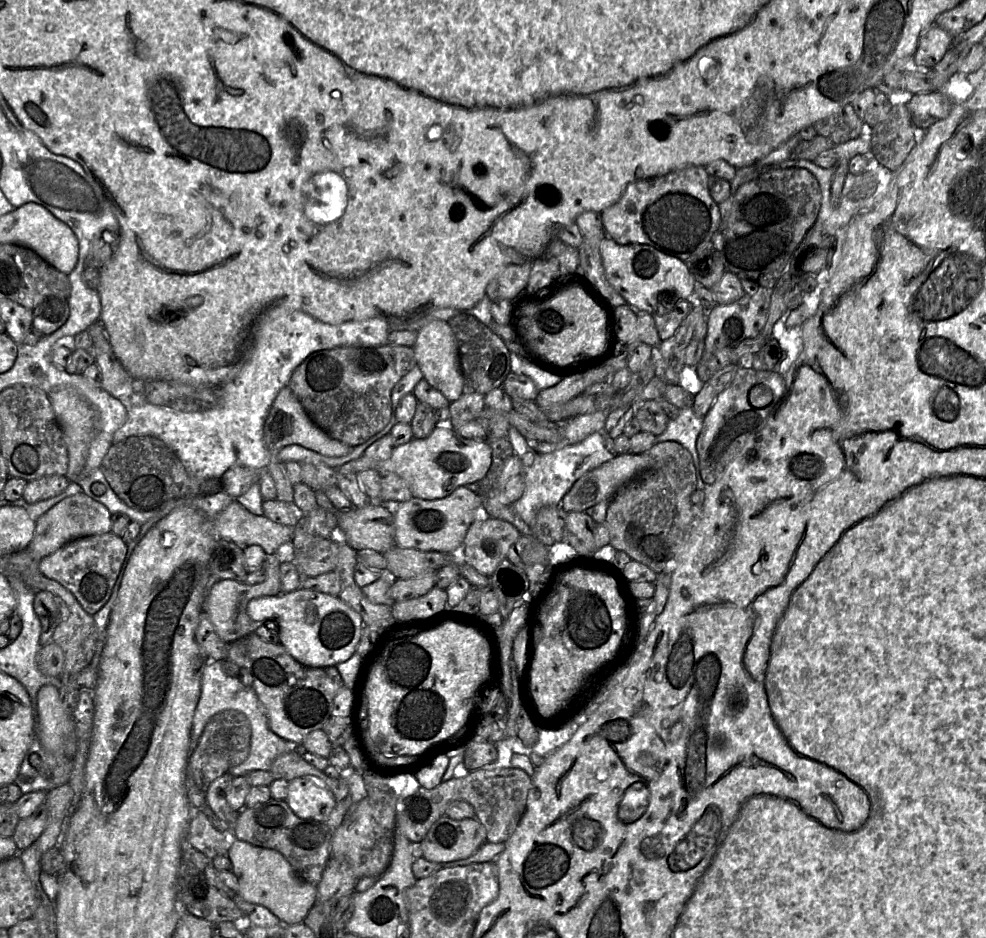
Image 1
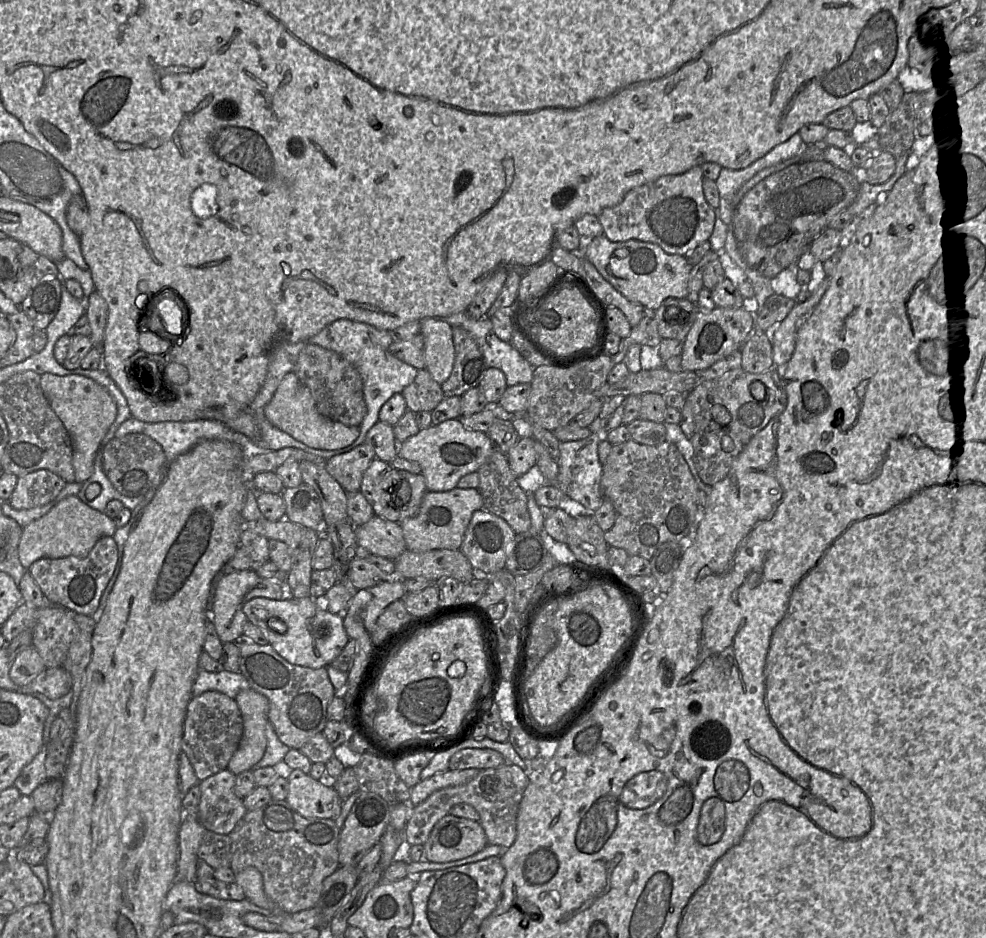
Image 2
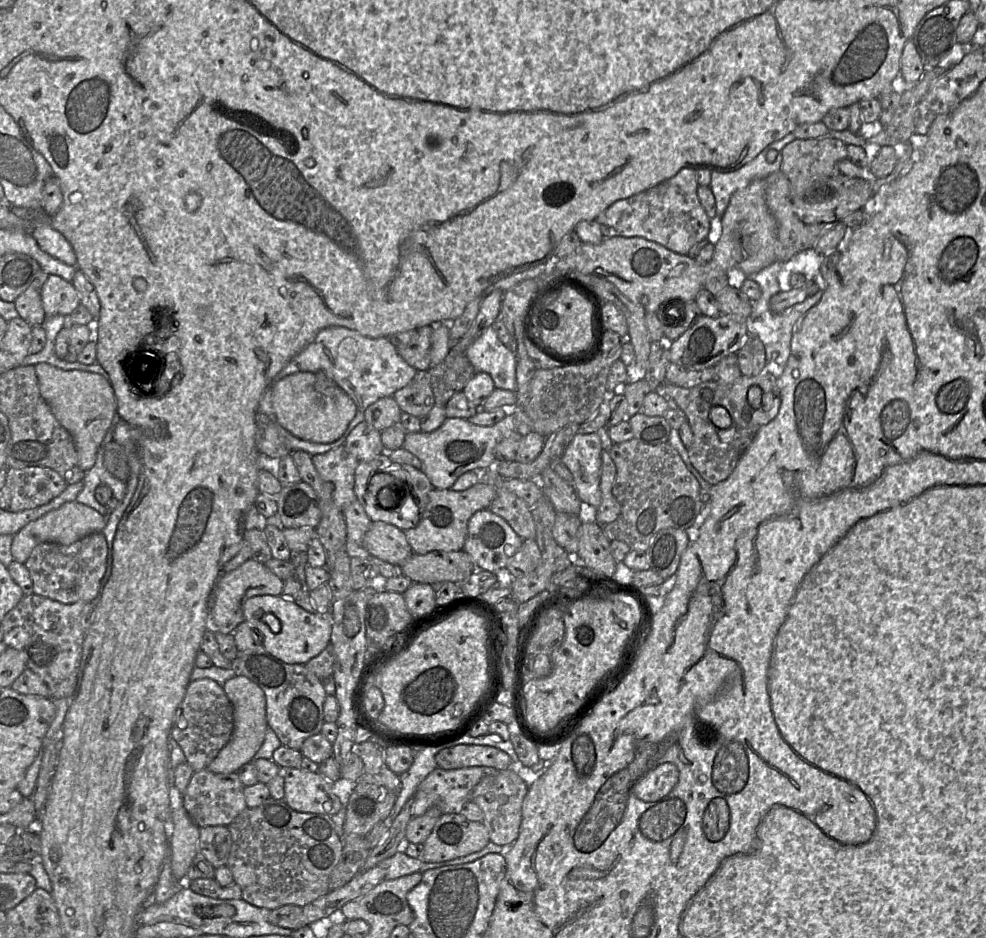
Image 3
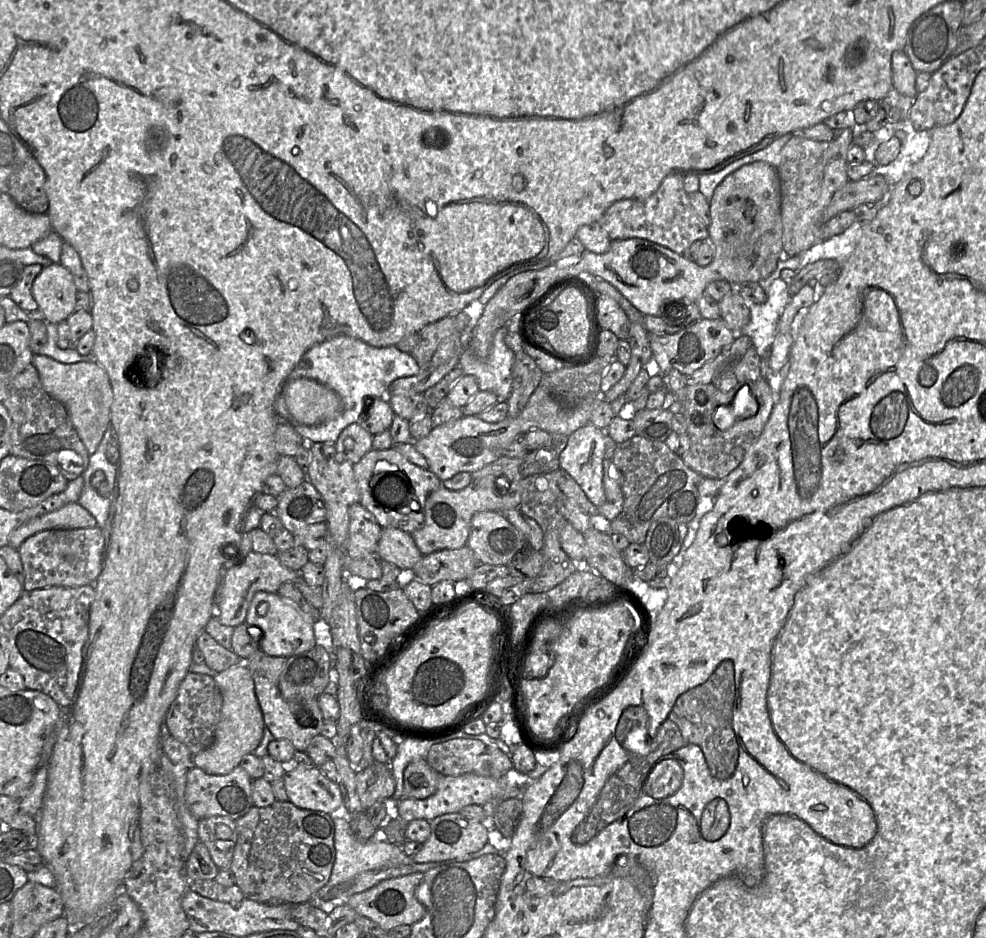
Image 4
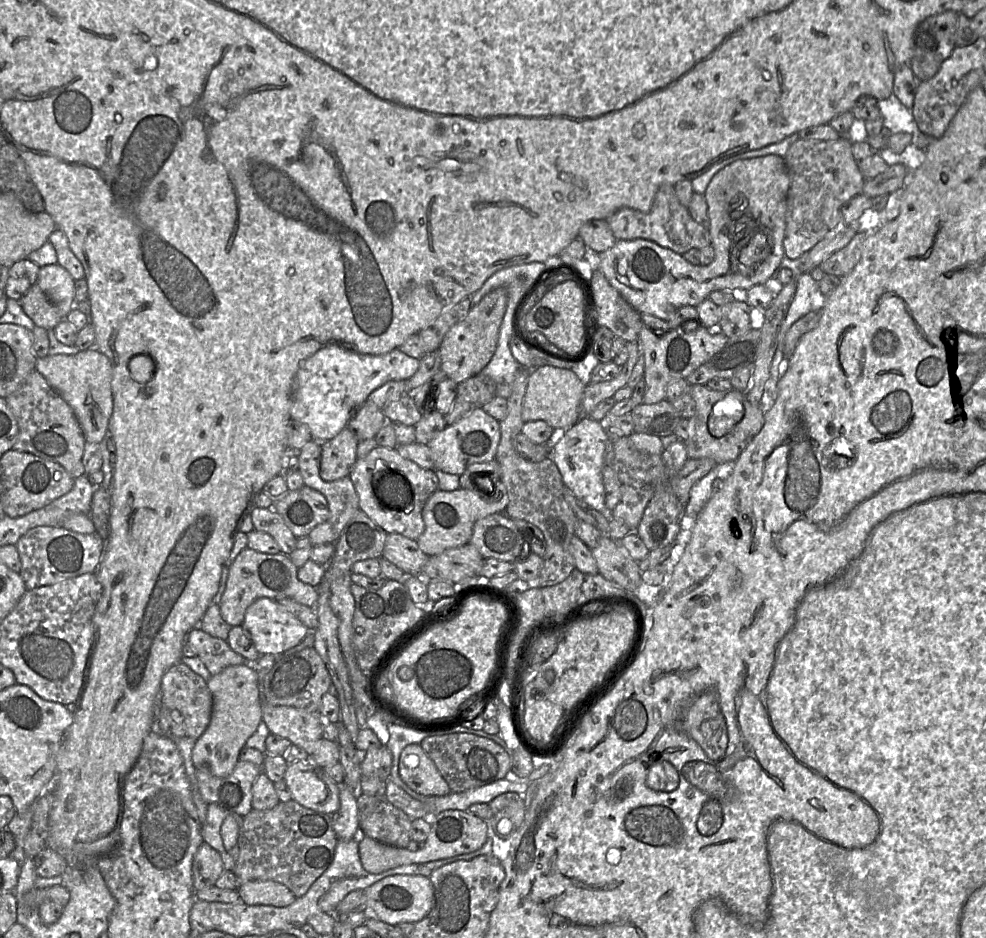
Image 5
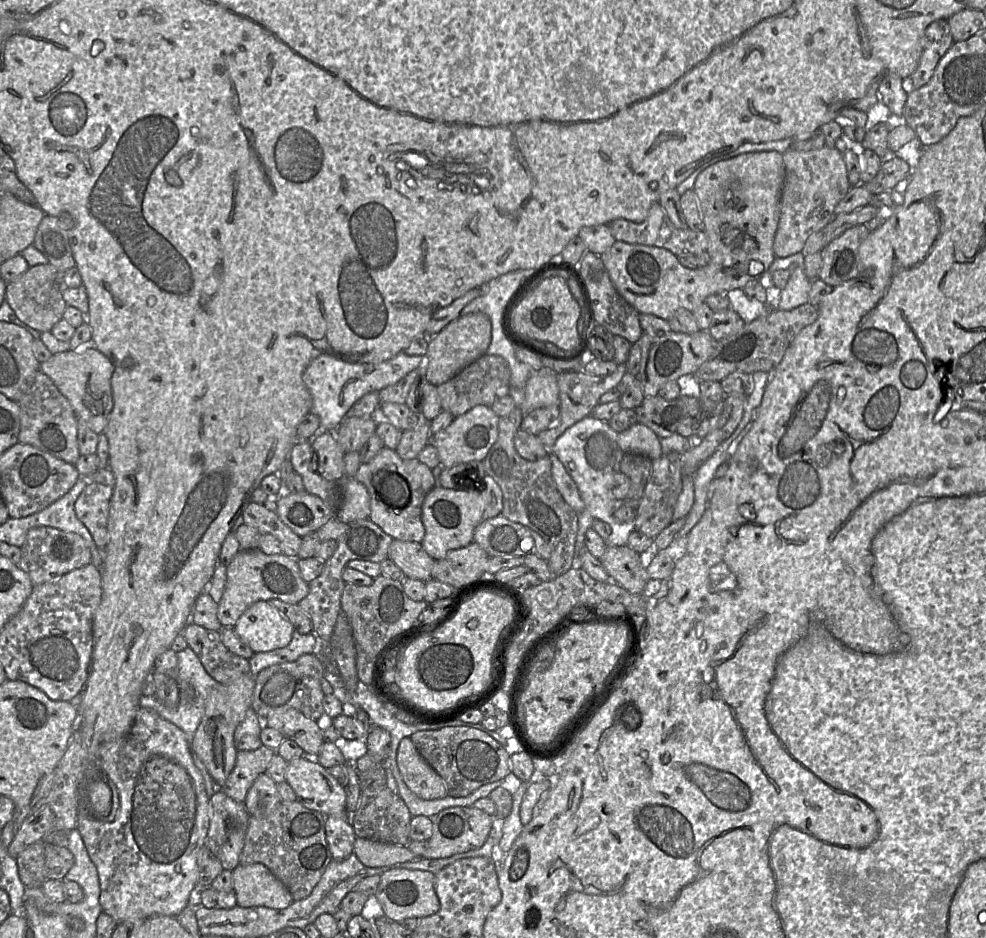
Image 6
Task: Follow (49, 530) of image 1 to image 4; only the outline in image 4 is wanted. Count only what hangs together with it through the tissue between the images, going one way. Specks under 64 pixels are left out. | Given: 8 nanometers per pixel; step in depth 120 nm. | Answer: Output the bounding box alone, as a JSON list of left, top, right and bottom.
[9,503,97,549]

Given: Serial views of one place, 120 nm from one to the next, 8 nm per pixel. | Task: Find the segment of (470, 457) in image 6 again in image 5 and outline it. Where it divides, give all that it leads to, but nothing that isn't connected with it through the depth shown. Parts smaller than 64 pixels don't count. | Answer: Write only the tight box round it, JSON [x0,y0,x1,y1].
[427,407,500,476]

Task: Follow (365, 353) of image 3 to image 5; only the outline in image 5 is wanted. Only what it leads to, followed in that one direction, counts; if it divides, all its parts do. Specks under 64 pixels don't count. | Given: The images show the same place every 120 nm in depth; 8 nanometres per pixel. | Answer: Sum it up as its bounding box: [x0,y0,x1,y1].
[291,344,419,443]

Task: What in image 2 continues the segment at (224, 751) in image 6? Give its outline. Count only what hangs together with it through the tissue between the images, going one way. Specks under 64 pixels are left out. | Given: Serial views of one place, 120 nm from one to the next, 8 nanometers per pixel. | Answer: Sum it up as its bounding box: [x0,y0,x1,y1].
[227,688,269,775]

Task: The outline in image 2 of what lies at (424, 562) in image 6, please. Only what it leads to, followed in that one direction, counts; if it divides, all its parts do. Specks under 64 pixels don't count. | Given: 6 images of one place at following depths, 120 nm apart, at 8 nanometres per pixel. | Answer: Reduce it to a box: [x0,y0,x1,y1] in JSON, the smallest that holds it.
[355,515,407,560]

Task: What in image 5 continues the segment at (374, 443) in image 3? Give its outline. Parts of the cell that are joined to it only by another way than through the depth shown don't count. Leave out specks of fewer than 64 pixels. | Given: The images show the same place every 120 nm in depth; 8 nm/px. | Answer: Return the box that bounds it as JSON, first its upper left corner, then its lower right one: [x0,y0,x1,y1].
[320,428,359,482]

